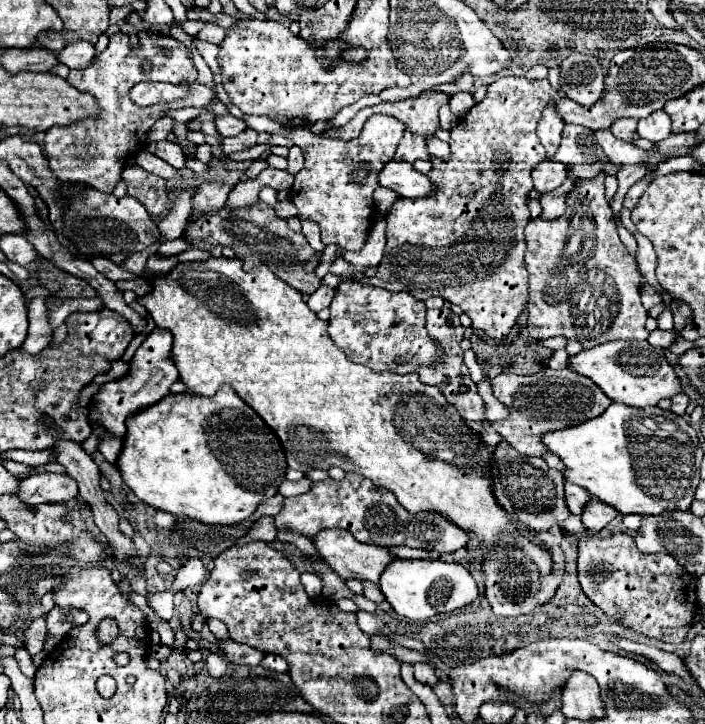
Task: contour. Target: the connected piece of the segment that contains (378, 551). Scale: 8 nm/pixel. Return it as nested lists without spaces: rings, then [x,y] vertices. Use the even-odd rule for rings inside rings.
[[[323,530],[323,534],[319,534],[319,538],[315,538],[315,546],[317,546],[319,554],[327,560],[327,564],[345,580],[357,578],[357,580],[369,580],[369,582],[377,584],[379,576],[383,574],[383,570],[393,560],[397,560],[391,554],[391,548],[373,546],[373,544],[361,544],[347,530]]]

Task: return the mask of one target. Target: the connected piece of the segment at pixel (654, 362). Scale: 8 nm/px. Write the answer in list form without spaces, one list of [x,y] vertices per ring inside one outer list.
[[[615,340],[599,344],[591,350],[581,350],[577,356],[569,358],[569,366],[579,374],[597,382],[597,386],[613,400],[627,406],[645,408],[655,406],[663,398],[673,398],[683,392],[683,386],[673,372],[673,366],[667,362],[663,350],[651,346],[647,340]]]

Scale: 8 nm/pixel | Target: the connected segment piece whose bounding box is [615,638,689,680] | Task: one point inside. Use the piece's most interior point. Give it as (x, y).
(668, 661)

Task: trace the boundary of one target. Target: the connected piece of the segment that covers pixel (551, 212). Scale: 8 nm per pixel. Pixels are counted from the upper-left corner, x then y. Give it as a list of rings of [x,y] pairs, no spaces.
[[[575,180],[563,182],[563,186],[559,186],[559,190],[553,190],[549,194],[541,196],[541,220],[553,220],[559,218],[565,210],[565,194],[567,190],[571,190],[571,184],[575,184]]]

